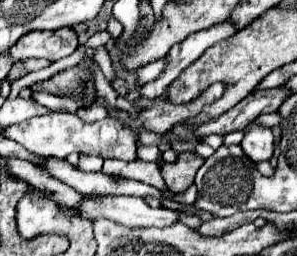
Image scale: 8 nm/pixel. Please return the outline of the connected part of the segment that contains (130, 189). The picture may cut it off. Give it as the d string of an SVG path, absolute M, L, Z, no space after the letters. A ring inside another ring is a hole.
M41 157L39 167L47 169L47 173L53 173L59 181L71 185L77 189L81 195L87 197L105 197L105 195L137 195L137 197L161 197L161 193L145 183L125 179L125 177L115 177L115 175L105 175L103 171L97 173L87 173L81 171L79 167L71 165L67 159L57 159L57 157Z

